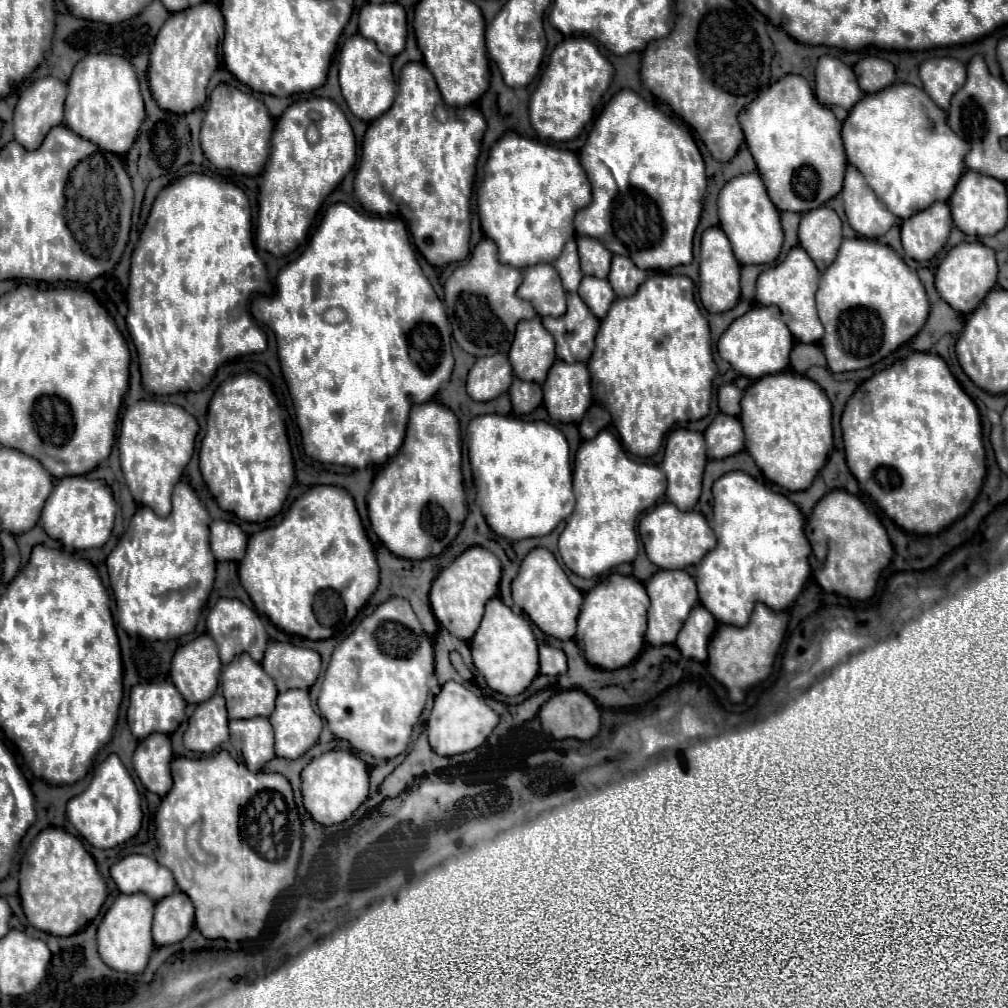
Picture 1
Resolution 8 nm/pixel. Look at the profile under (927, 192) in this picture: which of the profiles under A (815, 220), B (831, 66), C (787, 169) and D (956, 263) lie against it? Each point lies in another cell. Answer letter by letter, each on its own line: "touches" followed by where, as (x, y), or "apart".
A: apart
B: touches (856, 102)
C: touches (843, 143)
D: apart

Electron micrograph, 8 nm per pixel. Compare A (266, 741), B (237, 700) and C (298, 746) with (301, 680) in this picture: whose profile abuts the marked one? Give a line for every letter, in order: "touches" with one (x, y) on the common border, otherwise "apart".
A: apart
B: touches (269, 676)
C: touches (293, 688)

